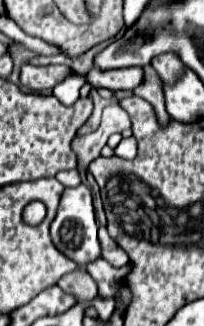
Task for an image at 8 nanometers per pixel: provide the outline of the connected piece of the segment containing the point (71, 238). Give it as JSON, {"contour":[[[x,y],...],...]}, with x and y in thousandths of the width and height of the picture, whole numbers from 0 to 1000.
{"contour":[[[417,567],[358,574],[358,580],[319,580],[289,641],[279,641],[279,666],[250,684],[250,733],[260,752],[348,801],[377,807],[377,819],[417,825],[436,807],[456,807],[466,794],[495,788],[495,752],[485,752],[485,727],[475,727],[475,678],[466,678],[466,641],[456,641],[456,610],[446,610],[446,586]]]}

